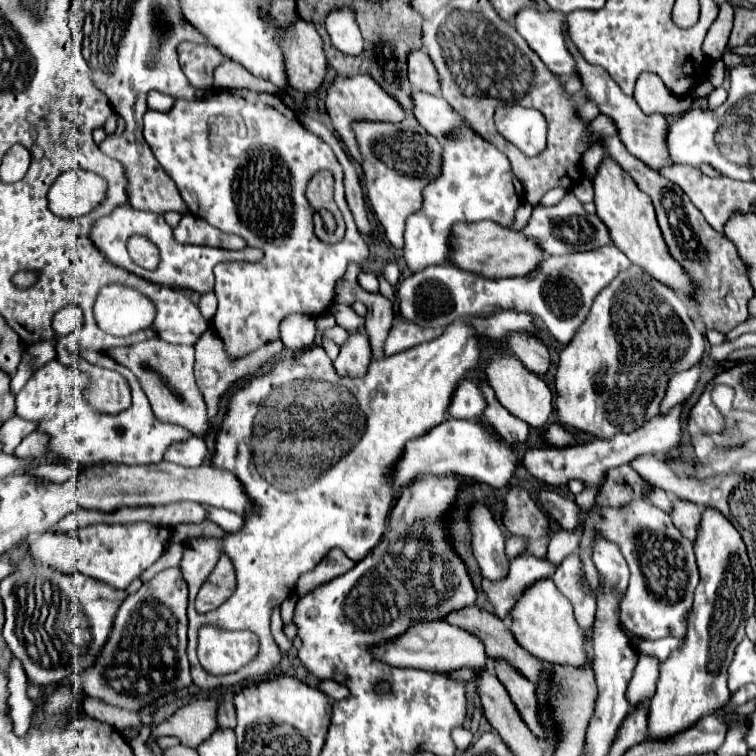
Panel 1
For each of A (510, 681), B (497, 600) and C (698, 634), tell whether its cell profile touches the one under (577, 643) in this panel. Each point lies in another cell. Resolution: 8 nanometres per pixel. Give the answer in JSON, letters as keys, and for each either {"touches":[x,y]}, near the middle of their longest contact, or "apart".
{"A":"apart","B":{"touches":[523,592]},"C":"apart"}

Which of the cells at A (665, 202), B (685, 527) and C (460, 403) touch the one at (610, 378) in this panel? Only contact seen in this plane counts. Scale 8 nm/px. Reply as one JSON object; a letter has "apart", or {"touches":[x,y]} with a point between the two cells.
{"A":{"touches":[685,302]},"B":"apart","C":"apart"}

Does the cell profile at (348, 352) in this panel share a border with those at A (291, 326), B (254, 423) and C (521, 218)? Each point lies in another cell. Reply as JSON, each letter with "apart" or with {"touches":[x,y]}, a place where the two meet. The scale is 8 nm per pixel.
{"A":"apart","B":{"touches":[350,375]},"C":"apart"}

